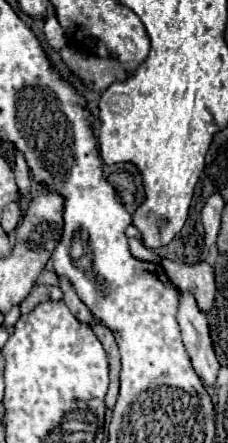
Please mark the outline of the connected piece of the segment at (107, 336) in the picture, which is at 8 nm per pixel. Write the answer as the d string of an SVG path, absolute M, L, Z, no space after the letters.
M92 319L92 331L96 333L96 337L102 341L106 353L108 353L108 359L110 359L110 389L108 389L108 395L106 395L106 407L114 407L114 401L118 397L118 389L120 389L120 351L118 351L118 343L116 343L116 337L114 333L98 319Z

